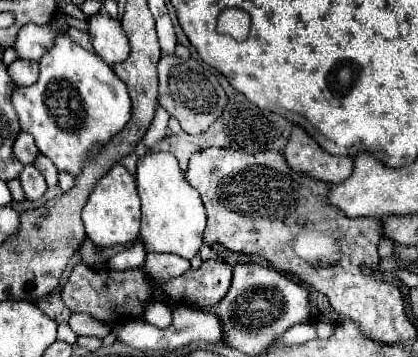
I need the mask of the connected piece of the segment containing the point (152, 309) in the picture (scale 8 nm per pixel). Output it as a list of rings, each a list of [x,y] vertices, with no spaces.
[[[151,302],[145,308],[145,320],[157,328],[167,328],[171,324],[171,308],[161,302]]]

